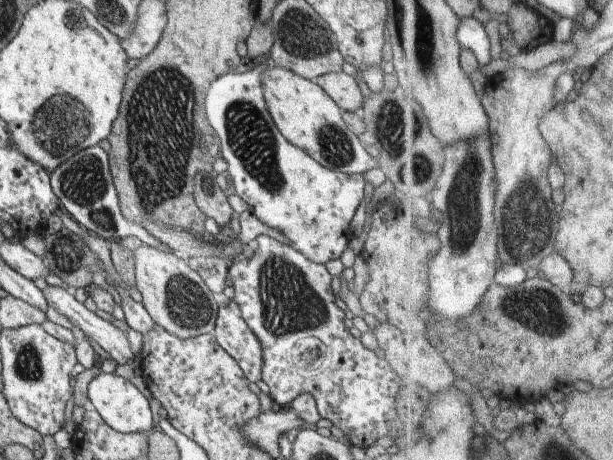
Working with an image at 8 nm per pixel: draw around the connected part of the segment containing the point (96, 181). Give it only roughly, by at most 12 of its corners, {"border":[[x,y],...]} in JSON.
{"border":[[85,148],[51,172],[69,216],[101,239],[136,236],[179,254],[121,213],[109,156]]}

